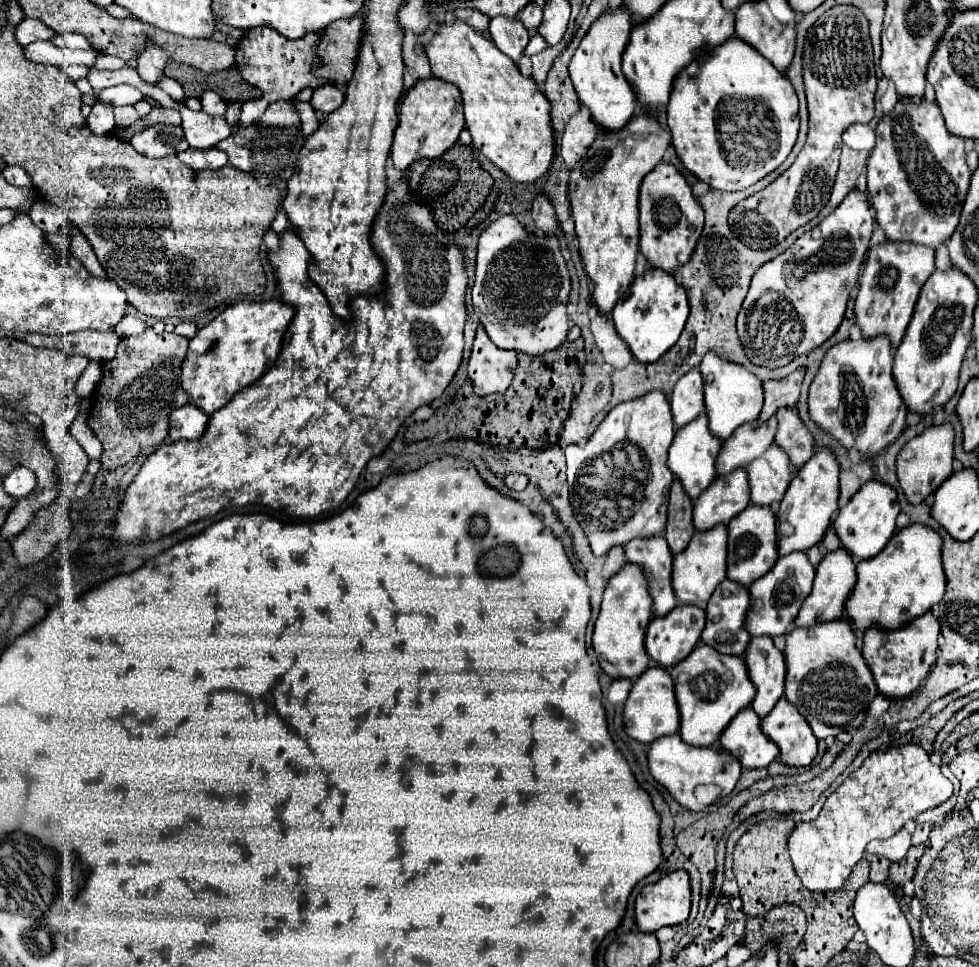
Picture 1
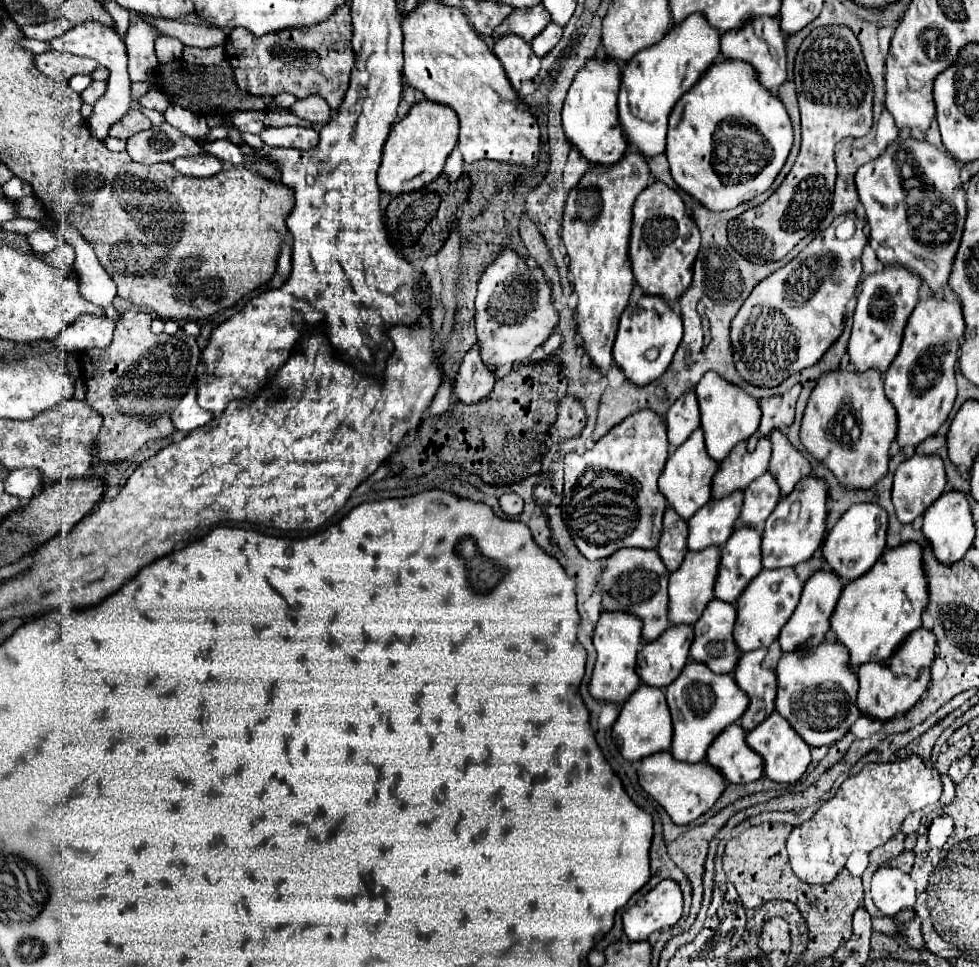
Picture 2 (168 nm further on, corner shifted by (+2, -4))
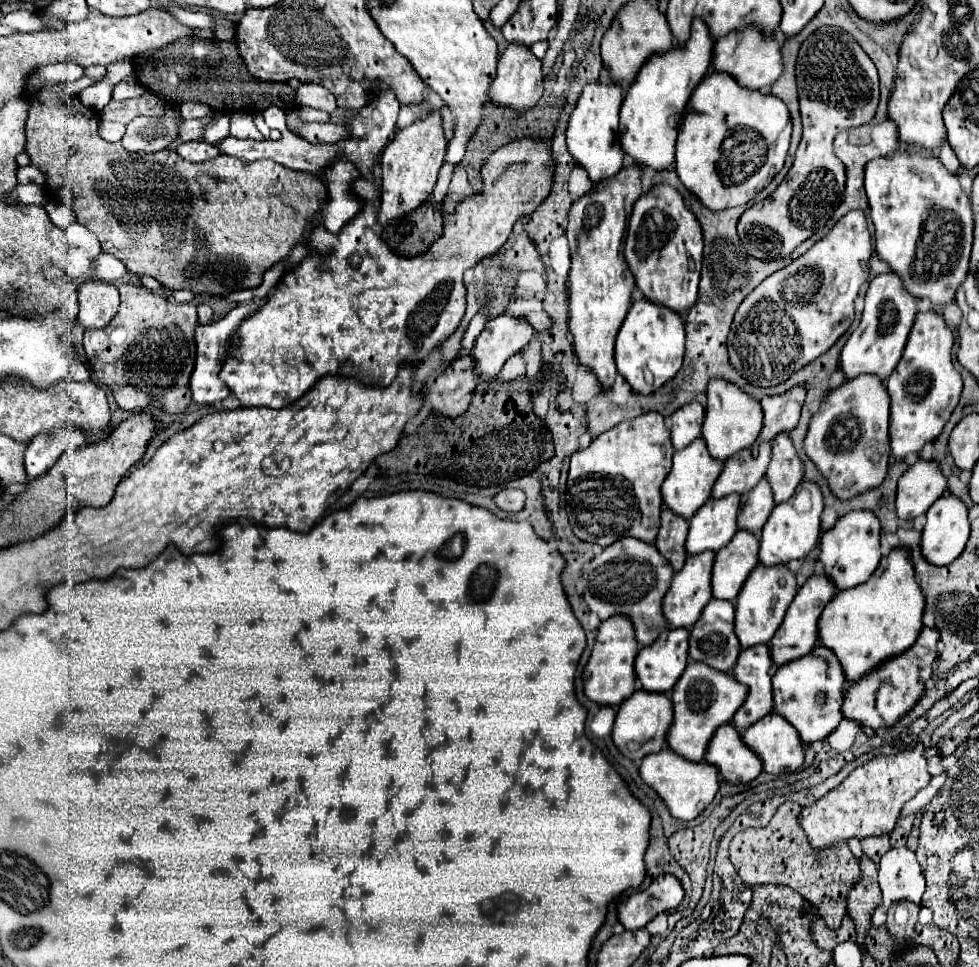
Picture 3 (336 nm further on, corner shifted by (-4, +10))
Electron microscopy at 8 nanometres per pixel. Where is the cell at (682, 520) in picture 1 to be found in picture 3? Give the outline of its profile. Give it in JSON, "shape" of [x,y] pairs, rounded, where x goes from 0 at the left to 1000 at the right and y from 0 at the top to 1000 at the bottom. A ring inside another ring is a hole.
{"shape":[[[677,525],[675,546],[673,546],[669,565],[685,581],[689,592],[694,592],[698,587],[700,577],[702,577],[702,569],[700,569],[702,546],[704,546],[704,540],[698,534],[685,529],[683,525]]]}

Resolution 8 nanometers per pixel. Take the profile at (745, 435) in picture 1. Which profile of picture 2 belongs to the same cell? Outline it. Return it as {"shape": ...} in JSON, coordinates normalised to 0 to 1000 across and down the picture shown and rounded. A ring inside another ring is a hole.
{"shape":[[[777,453],[769,467],[763,465],[761,457],[751,461],[751,465],[734,480],[732,490],[728,492],[728,515],[741,515],[751,507],[761,507],[771,494],[783,488],[788,474],[785,453]]]}

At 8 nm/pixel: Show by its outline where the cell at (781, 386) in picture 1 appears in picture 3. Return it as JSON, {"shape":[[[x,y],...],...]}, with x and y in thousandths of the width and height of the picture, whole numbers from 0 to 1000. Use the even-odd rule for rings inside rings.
{"shape":[[[816,397],[800,407],[792,410],[779,410],[777,420],[779,420],[779,445],[775,449],[777,455],[790,455],[798,447],[808,447],[818,428],[818,420],[822,414],[822,397]]]}

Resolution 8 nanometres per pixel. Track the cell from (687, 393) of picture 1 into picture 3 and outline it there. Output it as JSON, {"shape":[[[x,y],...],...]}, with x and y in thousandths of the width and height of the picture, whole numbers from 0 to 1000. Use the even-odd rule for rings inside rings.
{"shape":[[[706,414],[704,418],[696,420],[685,428],[685,438],[687,438],[685,455],[689,465],[700,463],[702,459],[706,459],[710,453],[716,451],[718,430],[720,430],[720,422],[712,414]]]}

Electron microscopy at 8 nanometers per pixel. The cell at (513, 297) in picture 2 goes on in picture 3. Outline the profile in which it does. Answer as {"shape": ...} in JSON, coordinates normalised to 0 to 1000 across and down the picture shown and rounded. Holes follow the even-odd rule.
{"shape":[[[520,319],[502,329],[481,362],[489,389],[510,387],[516,372],[528,366],[544,347],[546,339],[538,331],[524,327]]]}

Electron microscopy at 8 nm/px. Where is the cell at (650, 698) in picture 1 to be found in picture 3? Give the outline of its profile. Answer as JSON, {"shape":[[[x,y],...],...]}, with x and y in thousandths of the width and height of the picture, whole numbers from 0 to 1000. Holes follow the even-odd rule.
{"shape":[[[651,714],[647,716],[647,720],[642,720],[640,724],[636,724],[634,730],[630,730],[630,743],[628,743],[628,751],[626,751],[626,767],[628,771],[645,786],[655,786],[661,780],[673,778],[681,771],[681,757],[687,749],[687,728],[685,722],[677,716],[659,716],[659,714]]]}

